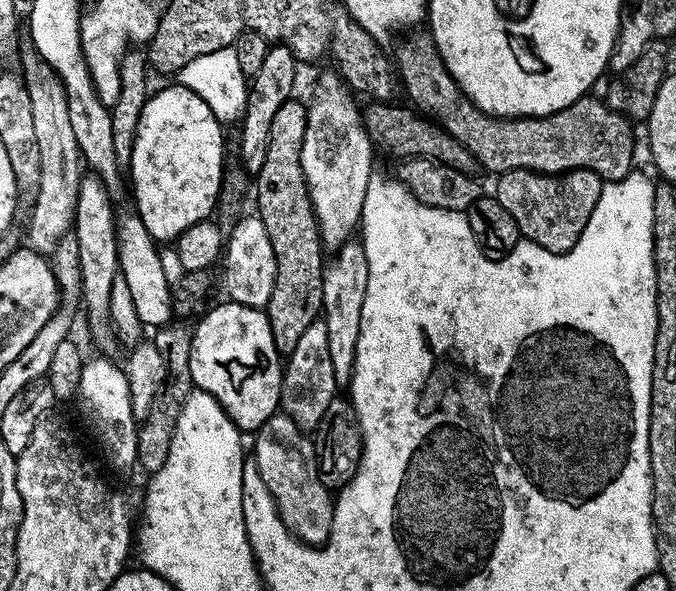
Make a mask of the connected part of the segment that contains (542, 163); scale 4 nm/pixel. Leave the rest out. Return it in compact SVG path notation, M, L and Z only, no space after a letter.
M412 30L403 37L404 41L396 48L394 64L398 69L399 79L402 81L402 92L413 100L411 103L423 113L426 113L436 123L440 124L450 133L474 158L479 162L481 169L486 173L509 172L510 170L530 170L531 172L547 172L559 174L572 172L576 168L589 168L598 174L605 182L621 180L633 171L632 155L636 152L636 140L632 137L633 125L622 114L610 110L603 99L595 100L595 95L581 96L570 106L552 112L548 116L491 116L483 112L469 96L465 96L456 85L456 79L446 70L442 58L432 41L431 31Z

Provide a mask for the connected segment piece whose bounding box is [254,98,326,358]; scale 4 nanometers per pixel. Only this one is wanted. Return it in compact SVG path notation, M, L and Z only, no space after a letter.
M303 99L282 102L270 126L266 162L262 162L262 170L254 176L255 211L266 226L266 234L270 234L270 246L274 246L276 259L274 290L266 311L274 346L284 358L298 346L302 333L322 312L326 249L320 243L320 228L316 225L306 178L302 174L302 142L306 138L307 117L308 106Z

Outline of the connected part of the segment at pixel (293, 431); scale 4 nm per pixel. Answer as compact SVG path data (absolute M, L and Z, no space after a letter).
M277 414L269 418L261 428L256 429L254 439L256 445L250 448L251 459L255 460L258 466L258 474L262 474L262 482L266 482L266 490L270 490L284 525L304 544L313 546L327 544L332 529L334 496L322 482L320 472L316 468L316 446L313 437L305 429L298 427L288 416Z

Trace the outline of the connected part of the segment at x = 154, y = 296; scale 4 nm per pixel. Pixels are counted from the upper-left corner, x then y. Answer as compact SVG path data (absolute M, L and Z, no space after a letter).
M135 210L121 211L116 218L116 237L118 238L118 262L120 263L119 279L126 282L130 289L130 299L134 302L134 310L138 310L138 318L152 330L159 330L173 319L173 289L166 274L162 274L161 249L158 242L146 230L142 218Z

